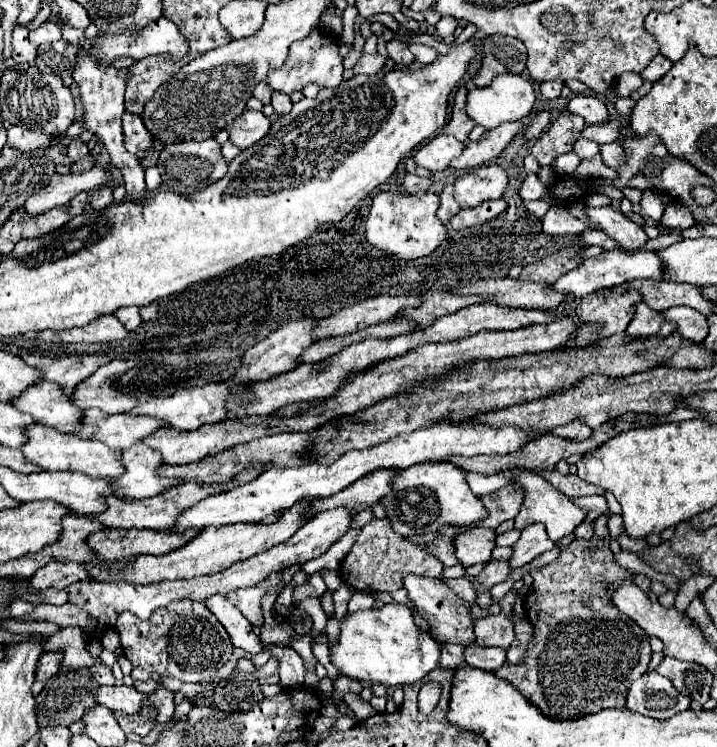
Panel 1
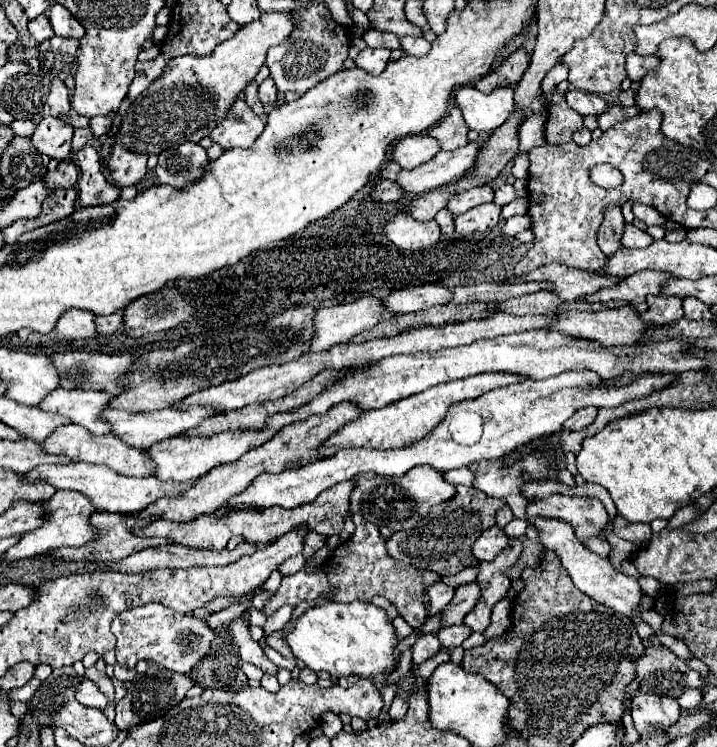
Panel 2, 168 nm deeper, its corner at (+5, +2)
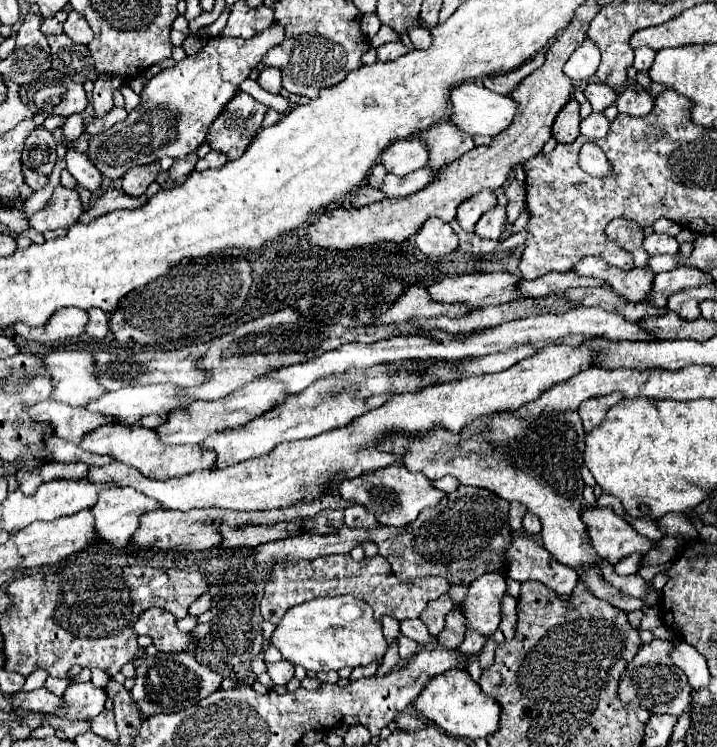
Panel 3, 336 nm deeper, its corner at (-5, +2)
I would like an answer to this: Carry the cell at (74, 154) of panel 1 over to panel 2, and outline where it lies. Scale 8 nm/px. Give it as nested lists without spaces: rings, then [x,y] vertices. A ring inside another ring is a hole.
[[[86,126],[86,128],[78,128],[76,132],[74,132],[74,140],[72,140],[72,148],[74,148],[74,152],[76,150],[80,150],[82,146],[86,146],[90,140],[92,140],[92,130]]]

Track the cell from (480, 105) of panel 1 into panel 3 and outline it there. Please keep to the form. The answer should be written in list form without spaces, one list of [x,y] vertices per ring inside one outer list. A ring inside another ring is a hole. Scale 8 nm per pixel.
[[[460,84],[458,88],[452,90],[450,94],[452,102],[452,114],[450,120],[460,126],[460,130],[466,130],[468,134],[484,134],[484,136],[496,136],[502,130],[510,126],[514,116],[518,114],[518,102],[512,100],[510,96],[496,94],[492,90],[486,90],[484,86],[478,84]]]

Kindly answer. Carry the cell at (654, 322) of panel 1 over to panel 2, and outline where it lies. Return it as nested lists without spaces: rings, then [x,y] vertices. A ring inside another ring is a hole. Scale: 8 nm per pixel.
[[[648,296],[648,310],[642,314],[642,320],[660,326],[672,324],[682,318],[682,300],[680,296]]]

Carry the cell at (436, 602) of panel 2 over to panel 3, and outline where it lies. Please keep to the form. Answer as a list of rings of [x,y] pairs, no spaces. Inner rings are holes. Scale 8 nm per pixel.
[[[442,594],[440,598],[432,600],[426,606],[426,610],[420,614],[420,620],[428,626],[430,634],[438,636],[442,632],[442,628],[444,628],[444,618],[452,608],[454,608],[454,600],[450,598],[450,594]]]

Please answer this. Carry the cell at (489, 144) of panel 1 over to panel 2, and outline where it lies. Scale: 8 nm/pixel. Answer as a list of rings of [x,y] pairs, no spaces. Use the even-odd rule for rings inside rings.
[[[482,140],[470,142],[452,152],[438,152],[436,158],[428,160],[424,166],[416,166],[412,170],[400,170],[396,184],[406,194],[422,194],[434,190],[436,186],[456,182],[472,168],[480,146]]]

